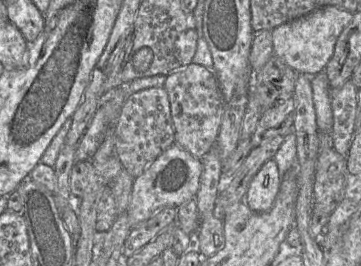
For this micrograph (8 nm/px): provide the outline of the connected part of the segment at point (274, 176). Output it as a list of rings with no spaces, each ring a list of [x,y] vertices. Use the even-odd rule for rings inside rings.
[[[274,158],[263,164],[250,182],[245,195],[248,207],[256,212],[270,210],[280,191],[282,175]]]

